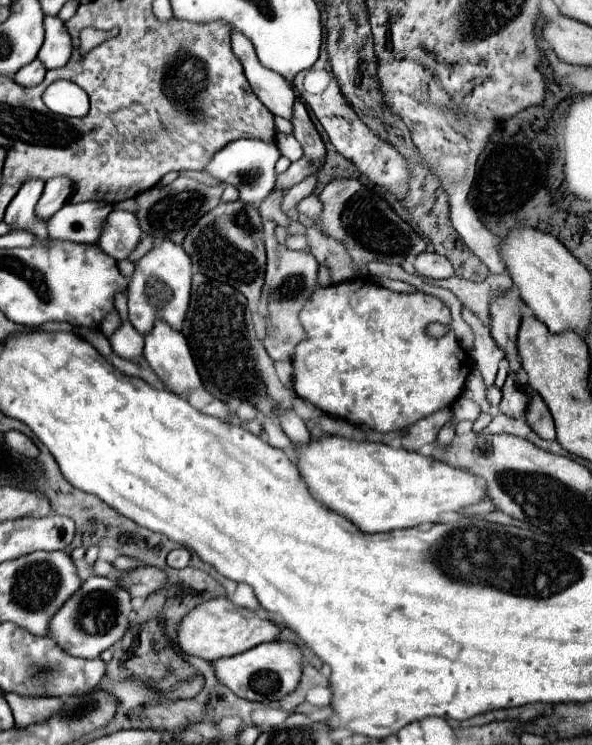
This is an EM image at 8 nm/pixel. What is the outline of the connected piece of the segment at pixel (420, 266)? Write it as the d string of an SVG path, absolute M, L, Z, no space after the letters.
M428 251L420 253L414 267L420 275L432 277L432 279L446 279L454 275L454 267L450 265L450 261L446 261L446 257L438 253L428 253Z

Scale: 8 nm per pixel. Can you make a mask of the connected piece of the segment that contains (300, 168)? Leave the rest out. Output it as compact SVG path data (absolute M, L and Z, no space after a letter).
M306 157L298 159L296 163L292 163L284 173L278 175L278 181L276 181L276 189L290 189L292 185L304 181L310 173L316 173L320 167L324 165L324 159L318 161L318 165L310 165L310 161L306 161Z

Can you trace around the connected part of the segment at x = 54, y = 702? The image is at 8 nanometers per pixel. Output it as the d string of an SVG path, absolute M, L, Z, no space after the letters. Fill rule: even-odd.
M6 693L6 701L14 713L16 727L26 727L32 723L42 723L50 719L64 703L58 697L20 697Z

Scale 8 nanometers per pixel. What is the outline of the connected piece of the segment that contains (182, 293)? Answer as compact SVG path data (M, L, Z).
M162 239L154 245L138 263L128 283L128 317L130 323L138 329L138 333L148 333L156 319L164 319L174 329L182 327L188 303L190 303L190 257L186 251L172 241Z

